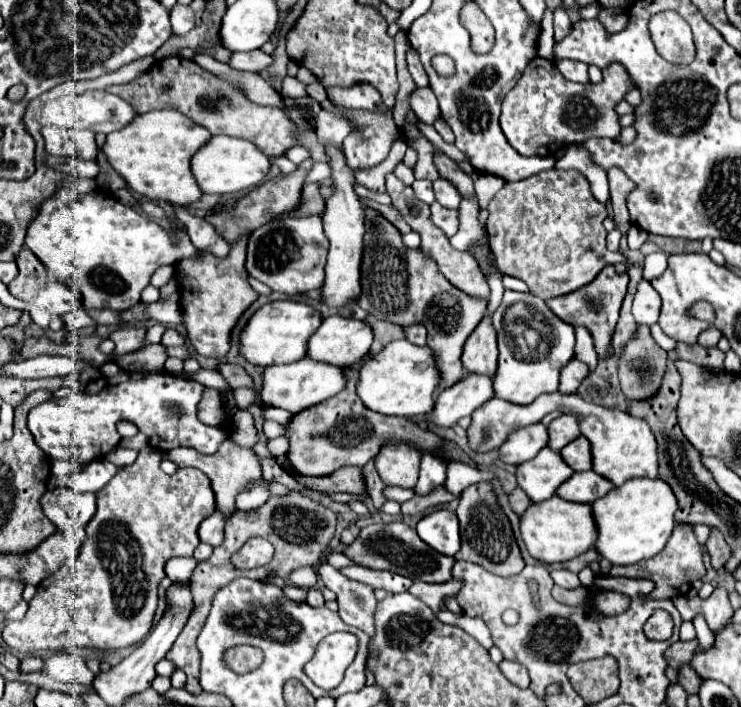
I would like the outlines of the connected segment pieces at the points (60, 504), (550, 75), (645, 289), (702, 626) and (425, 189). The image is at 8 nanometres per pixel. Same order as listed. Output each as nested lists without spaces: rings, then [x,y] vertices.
[[[57,487],[53,491],[47,491],[41,497],[41,505],[45,515],[61,531],[73,527],[85,527],[97,511],[93,493],[81,493],[71,487]]]
[[[535,57],[529,67],[525,67],[521,79],[517,85],[507,93],[503,99],[503,113],[501,113],[501,129],[509,141],[509,145],[519,155],[555,155],[559,149],[571,145],[571,143],[583,143],[591,137],[609,137],[615,139],[621,131],[617,123],[617,113],[613,111],[615,103],[623,99],[623,95],[631,89],[631,81],[627,71],[621,65],[611,65],[603,69],[603,81],[601,83],[569,83],[555,67],[553,61]]]
[[[643,279],[637,287],[637,295],[633,301],[633,317],[637,321],[637,325],[655,325],[661,313],[661,297],[657,295],[657,291],[653,289],[653,285]]]
[[[697,615],[693,620],[692,623],[694,625],[696,631],[696,638],[699,642],[699,648],[702,651],[709,650],[714,643],[714,634],[709,629],[705,619],[701,615]]]
[[[415,181],[413,183],[413,191],[415,191],[415,195],[417,195],[417,199],[419,201],[423,201],[423,203],[427,203],[427,205],[431,205],[433,201],[435,201],[435,195],[433,195],[433,189],[431,189],[431,183],[429,181]]]

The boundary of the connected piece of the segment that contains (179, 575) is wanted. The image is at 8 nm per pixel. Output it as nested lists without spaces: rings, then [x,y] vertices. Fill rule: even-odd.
[[[173,557],[165,565],[165,573],[171,581],[187,581],[195,569],[197,561],[193,557]]]

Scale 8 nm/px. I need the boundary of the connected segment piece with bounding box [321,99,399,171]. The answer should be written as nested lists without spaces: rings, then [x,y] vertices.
[[[329,99],[321,103],[321,107],[329,111],[345,111],[357,125],[359,131],[351,133],[343,141],[343,153],[347,157],[347,163],[359,171],[359,169],[371,169],[385,161],[391,143],[399,137],[397,127],[393,123],[391,113],[379,115],[371,111],[357,111],[357,109],[345,109],[345,107],[335,107]]]

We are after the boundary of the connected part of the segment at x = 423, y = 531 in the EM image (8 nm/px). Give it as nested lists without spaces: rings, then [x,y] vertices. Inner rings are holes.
[[[433,511],[417,523],[419,537],[443,555],[455,555],[459,549],[459,521],[451,511]]]

